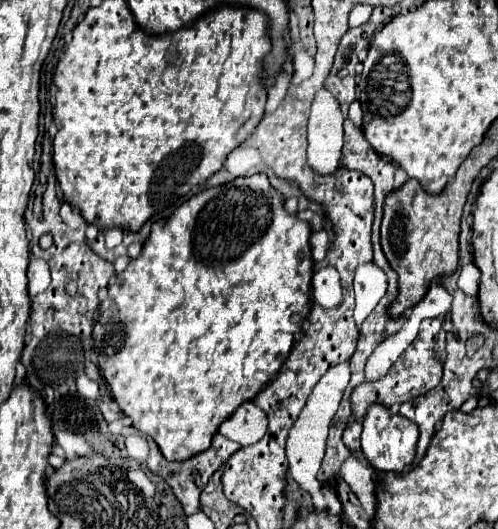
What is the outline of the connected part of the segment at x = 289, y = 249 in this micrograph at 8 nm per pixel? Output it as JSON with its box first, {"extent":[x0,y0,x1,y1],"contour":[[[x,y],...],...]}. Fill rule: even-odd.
{"extent":[93,173,315,461],"contour":[[[255,173],[249,177],[237,177],[229,183],[205,189],[185,201],[175,209],[173,217],[159,219],[151,227],[149,239],[143,243],[143,249],[137,259],[133,259],[123,273],[117,273],[117,281],[109,285],[109,299],[99,307],[99,317],[93,329],[95,353],[99,357],[99,367],[105,381],[111,385],[111,397],[119,401],[121,411],[131,417],[133,427],[141,433],[151,435],[165,459],[185,461],[211,445],[211,439],[219,425],[245,401],[251,401],[281,369],[285,357],[289,357],[295,343],[295,335],[301,333],[301,325],[289,321],[289,317],[299,311],[307,313],[311,309],[311,279],[315,273],[315,263],[311,259],[311,225],[297,219],[285,211],[285,197],[269,183],[265,173]]]}

